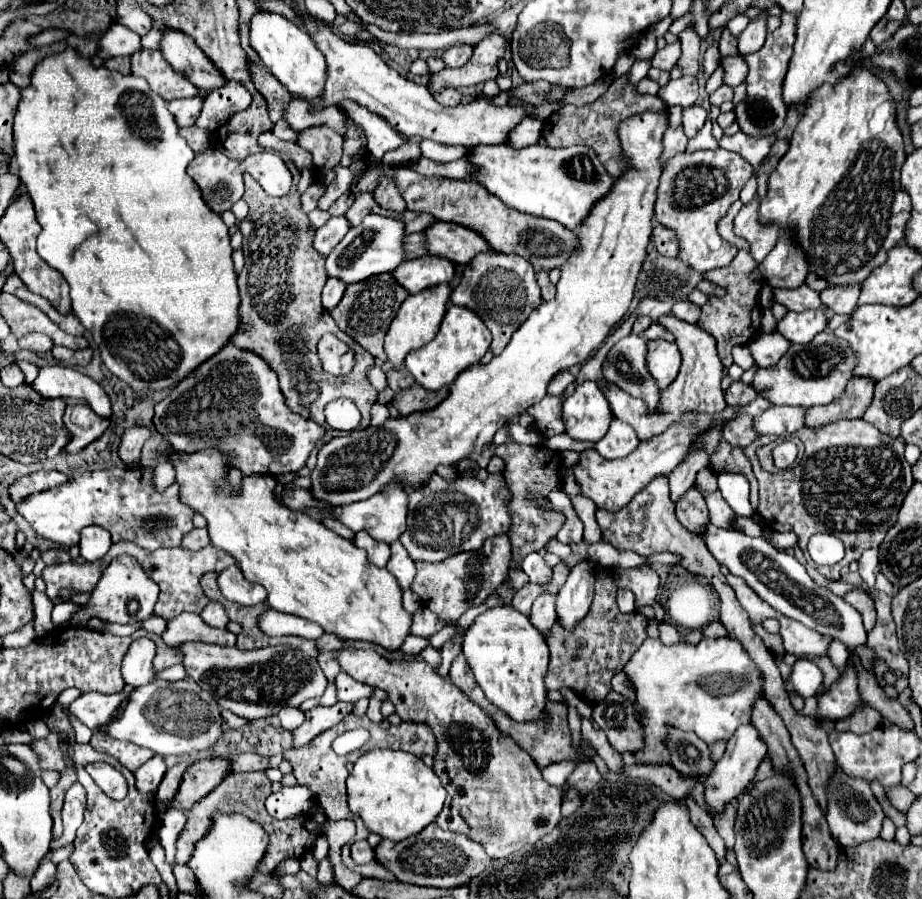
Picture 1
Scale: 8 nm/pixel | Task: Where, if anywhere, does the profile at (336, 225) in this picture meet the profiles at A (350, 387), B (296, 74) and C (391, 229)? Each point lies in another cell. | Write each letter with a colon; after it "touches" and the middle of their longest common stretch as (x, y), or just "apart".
A: touches (314, 247)
B: apart
C: touches (339, 242)

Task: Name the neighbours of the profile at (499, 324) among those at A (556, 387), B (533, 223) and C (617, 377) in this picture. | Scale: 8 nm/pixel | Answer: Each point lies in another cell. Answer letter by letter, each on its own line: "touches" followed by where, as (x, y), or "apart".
A: apart
B: touches (518, 256)
C: apart

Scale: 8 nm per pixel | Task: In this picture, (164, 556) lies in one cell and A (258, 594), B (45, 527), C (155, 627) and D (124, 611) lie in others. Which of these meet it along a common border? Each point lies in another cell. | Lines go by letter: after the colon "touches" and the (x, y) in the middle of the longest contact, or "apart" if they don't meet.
A: touches (226, 567)
B: touches (163, 547)
C: touches (160, 616)
D: touches (155, 583)

